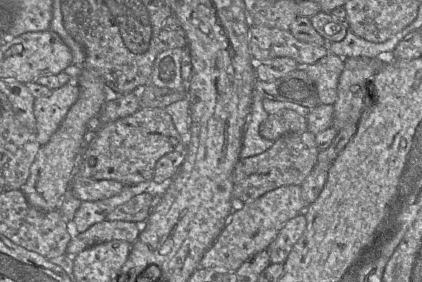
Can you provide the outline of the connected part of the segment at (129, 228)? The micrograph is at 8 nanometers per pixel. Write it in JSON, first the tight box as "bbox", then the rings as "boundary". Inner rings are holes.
{"bbox":[66,220,141,257],"boundary":[[[105,220],[96,223],[82,233],[73,234],[66,253],[74,257],[89,247],[112,240],[122,240],[133,244],[141,232],[141,225],[130,221]]]}

